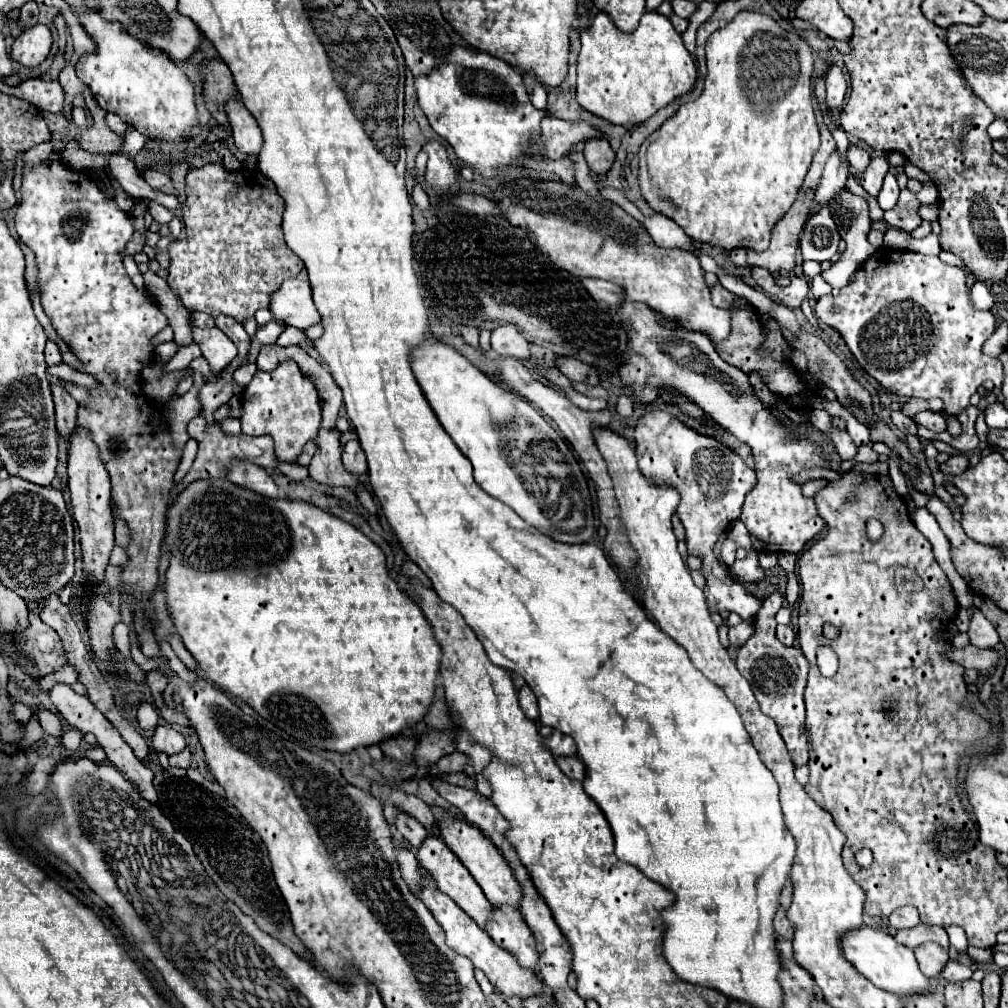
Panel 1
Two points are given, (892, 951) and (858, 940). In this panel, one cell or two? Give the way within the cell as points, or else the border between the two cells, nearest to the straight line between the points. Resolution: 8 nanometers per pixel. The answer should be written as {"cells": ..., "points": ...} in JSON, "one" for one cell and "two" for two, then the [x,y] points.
{"cells":"one","points":[[875,940]]}

